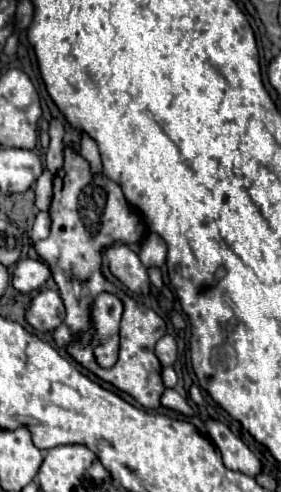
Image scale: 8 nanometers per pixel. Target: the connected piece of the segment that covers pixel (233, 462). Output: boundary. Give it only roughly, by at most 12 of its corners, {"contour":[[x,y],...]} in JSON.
{"contour":[[204,426],[218,446],[226,468],[256,476],[260,462],[228,426]]}

